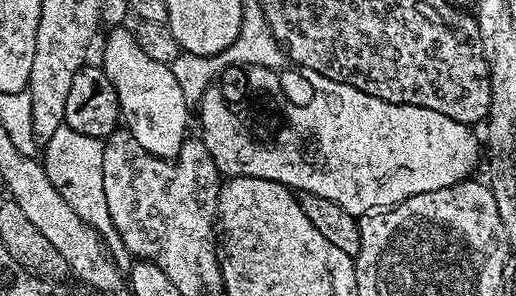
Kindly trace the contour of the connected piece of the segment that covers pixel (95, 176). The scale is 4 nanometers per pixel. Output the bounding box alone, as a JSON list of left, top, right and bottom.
[41,126,132,270]

